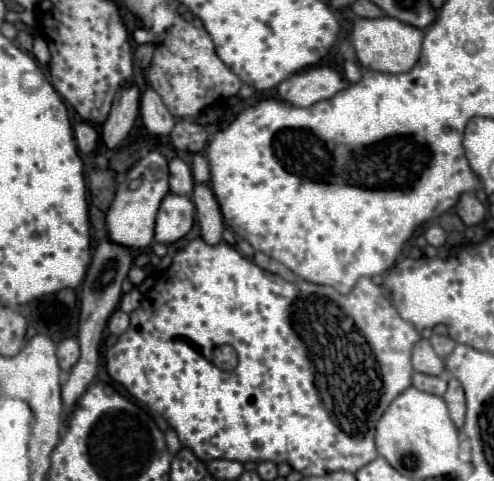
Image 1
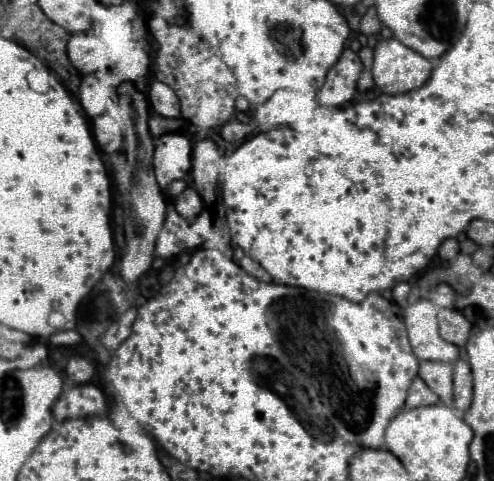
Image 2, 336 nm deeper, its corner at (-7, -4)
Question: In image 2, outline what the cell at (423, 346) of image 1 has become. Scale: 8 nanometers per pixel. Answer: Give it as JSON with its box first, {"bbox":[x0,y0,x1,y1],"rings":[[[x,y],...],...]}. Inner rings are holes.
{"bbox":[420,363,452,405],"rings":[[[420,363],[420,377],[442,399],[444,405],[452,403],[452,365],[450,363]]]}

